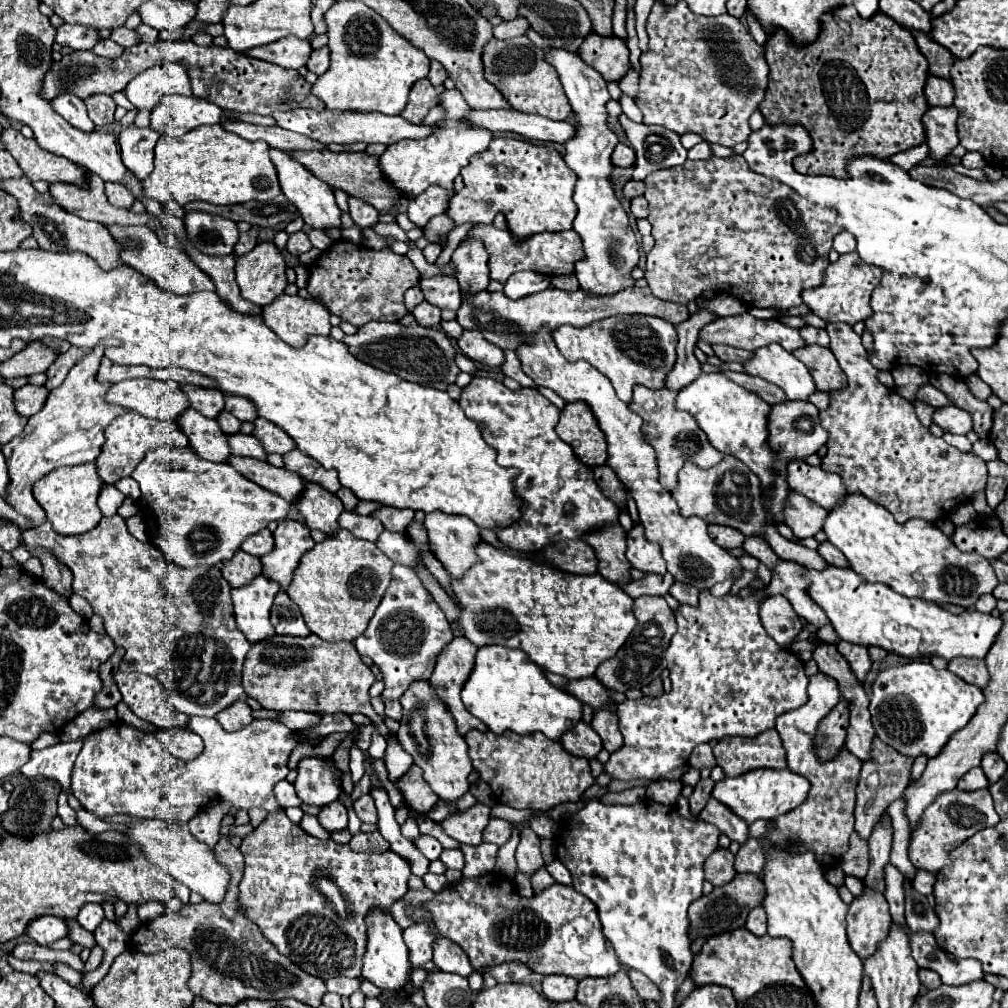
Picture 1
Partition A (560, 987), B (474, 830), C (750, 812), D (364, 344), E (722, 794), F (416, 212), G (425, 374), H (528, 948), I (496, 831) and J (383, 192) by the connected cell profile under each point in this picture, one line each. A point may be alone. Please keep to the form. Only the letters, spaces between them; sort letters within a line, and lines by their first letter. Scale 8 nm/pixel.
A
B
C E
D G
F
H
I
J

